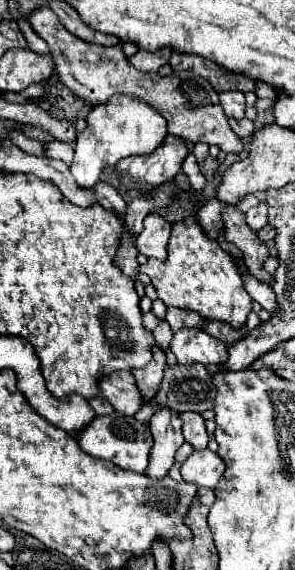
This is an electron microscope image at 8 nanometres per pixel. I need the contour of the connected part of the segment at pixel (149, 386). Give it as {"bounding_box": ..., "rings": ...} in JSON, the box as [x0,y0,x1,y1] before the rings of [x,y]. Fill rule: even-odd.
{"bounding_box":[131,347,165,403],"rings":[[[153,347],[153,361],[141,369],[131,369],[135,377],[135,385],[141,391],[143,403],[149,403],[159,389],[159,383],[163,379],[163,369],[165,369],[165,353],[159,347]]]}

